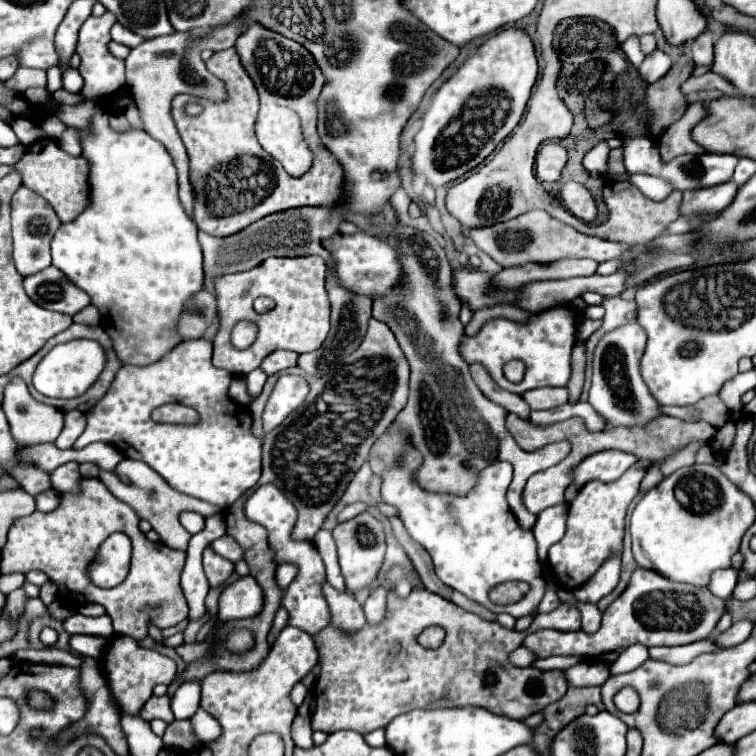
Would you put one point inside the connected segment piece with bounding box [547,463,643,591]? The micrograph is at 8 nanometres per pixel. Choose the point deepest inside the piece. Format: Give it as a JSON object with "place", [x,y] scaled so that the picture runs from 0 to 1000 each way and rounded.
{"place":[788,687]}

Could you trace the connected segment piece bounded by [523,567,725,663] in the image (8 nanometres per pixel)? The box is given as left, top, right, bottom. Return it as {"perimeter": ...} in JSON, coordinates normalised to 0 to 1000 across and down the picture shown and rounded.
{"perimeter":[[[845,750],[835,761],[835,771],[829,774],[829,782],[824,782],[824,787],[819,787],[819,792],[813,792],[798,811],[798,821],[790,837],[776,840],[774,835],[742,837],[742,835],[721,832],[721,835],[702,837],[692,853],[700,856],[716,872],[729,866],[766,866],[766,869],[790,869],[792,874],[811,877],[821,861],[837,851],[866,856],[866,853],[909,853],[909,851],[930,848],[940,840],[956,808],[959,808],[959,795],[946,790],[935,776],[890,771],[866,755],[856,755]]]}

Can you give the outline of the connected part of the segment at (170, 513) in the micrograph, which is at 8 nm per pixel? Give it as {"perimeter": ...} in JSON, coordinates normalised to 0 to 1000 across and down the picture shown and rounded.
{"perimeter":[[[163,607],[152,626],[144,626],[144,623],[134,623],[131,626],[131,634],[136,634],[136,639],[142,642],[142,647],[157,657],[160,663],[165,663],[168,668],[173,668],[181,681],[187,681],[187,687],[197,689],[200,697],[210,705],[210,713],[226,724],[226,726],[239,726],[245,729],[247,726],[247,718],[254,708],[247,705],[242,700],[242,694],[237,692],[237,681],[245,679],[245,676],[258,676],[258,679],[266,679],[269,684],[279,684],[279,681],[287,681],[292,679],[292,673],[282,665],[271,665],[266,660],[258,660],[258,657],[250,657],[250,655],[242,655],[237,649],[231,649],[229,644],[224,644],[216,631],[210,631],[210,626],[205,626],[194,612],[189,610],[176,610],[176,607]]]}

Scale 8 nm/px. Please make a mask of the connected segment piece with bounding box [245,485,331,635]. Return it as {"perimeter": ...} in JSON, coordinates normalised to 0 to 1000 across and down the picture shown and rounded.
{"perimeter":[[[345,642],[324,663],[324,684],[335,692],[348,694],[356,702],[356,718],[364,726],[366,745],[393,745],[396,747],[396,761],[380,776],[377,790],[374,790],[374,803],[382,808],[382,827],[396,829],[396,832],[406,835],[409,840],[422,837],[427,829],[433,829],[438,824],[438,808],[435,808],[435,800],[425,782],[425,774],[430,769],[430,747],[414,718],[385,713],[385,702],[388,702],[390,684],[393,684],[388,665],[364,642]]]}

